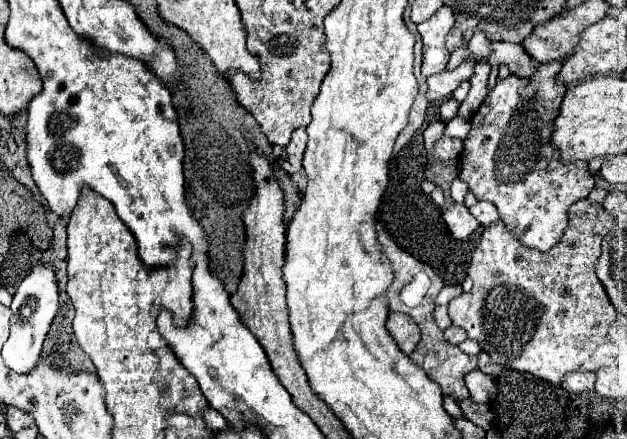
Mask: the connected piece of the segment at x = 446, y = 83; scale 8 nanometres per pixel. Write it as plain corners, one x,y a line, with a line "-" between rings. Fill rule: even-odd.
464,61
460,67
452,69
452,71
442,71
438,75
428,77
428,93
426,93
426,97
430,101
438,101
438,99
444,99
444,97
452,95
452,91
460,85
460,81
472,77
474,65
476,65
476,61

